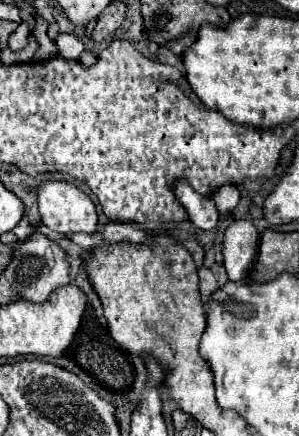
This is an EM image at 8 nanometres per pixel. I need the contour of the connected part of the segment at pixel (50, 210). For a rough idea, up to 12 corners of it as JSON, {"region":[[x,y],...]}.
{"region":[[68,182],[38,186],[42,224],[94,234],[94,202]]}

